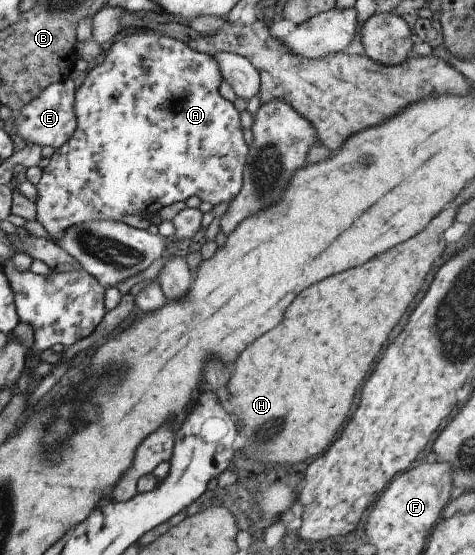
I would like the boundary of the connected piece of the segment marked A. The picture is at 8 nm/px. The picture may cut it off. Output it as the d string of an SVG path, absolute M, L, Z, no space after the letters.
M136 29L136 32L133 33L120 33L120 39L117 38L111 43L109 49L104 51L100 56L102 58L102 62L95 65L92 69L87 70L86 77L81 81L81 84L75 91L75 98L73 103L73 112L76 118L76 125L75 130L72 132L70 139L63 143L58 149L55 149L52 155L49 157L48 164L41 170L41 175L38 183L36 183L35 190L36 190L36 197L35 197L35 208L36 208L36 215L35 220L42 225L42 229L46 232L48 237L53 238L56 240L60 238L63 234L65 229L68 229L70 226L75 226L76 224L85 224L86 222L92 222L93 220L98 221L109 221L109 222L124 222L121 221L126 216L142 216L146 218L150 218L151 216L156 215L162 207L168 207L170 203L176 203L176 201L184 201L188 199L188 197L192 197L195 195L200 199L200 201L208 201L212 205L216 205L216 203L226 203L229 202L231 199L236 197L236 194L240 191L242 187L241 177L243 174L243 167L246 161L246 154L248 147L244 140L242 140L242 129L240 127L240 120L239 120L239 111L233 106L232 102L225 101L219 94L218 94L218 85L222 81L220 72L218 71L216 62L211 58L209 54L201 54L196 53L188 44L185 44L183 41L179 42L178 40L174 40L168 36L160 36L156 32L153 32L150 29L142 30Z

